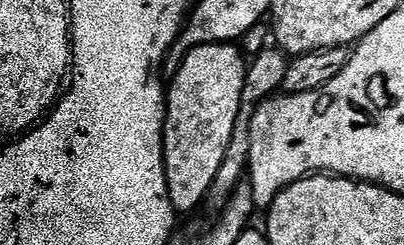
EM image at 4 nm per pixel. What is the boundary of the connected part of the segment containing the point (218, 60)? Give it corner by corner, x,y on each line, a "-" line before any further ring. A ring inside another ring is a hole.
234,42
192,46
175,80
167,87
167,120
163,130
163,160
169,197
176,212
191,211
207,198
207,191
225,161
233,125
241,109
248,60

